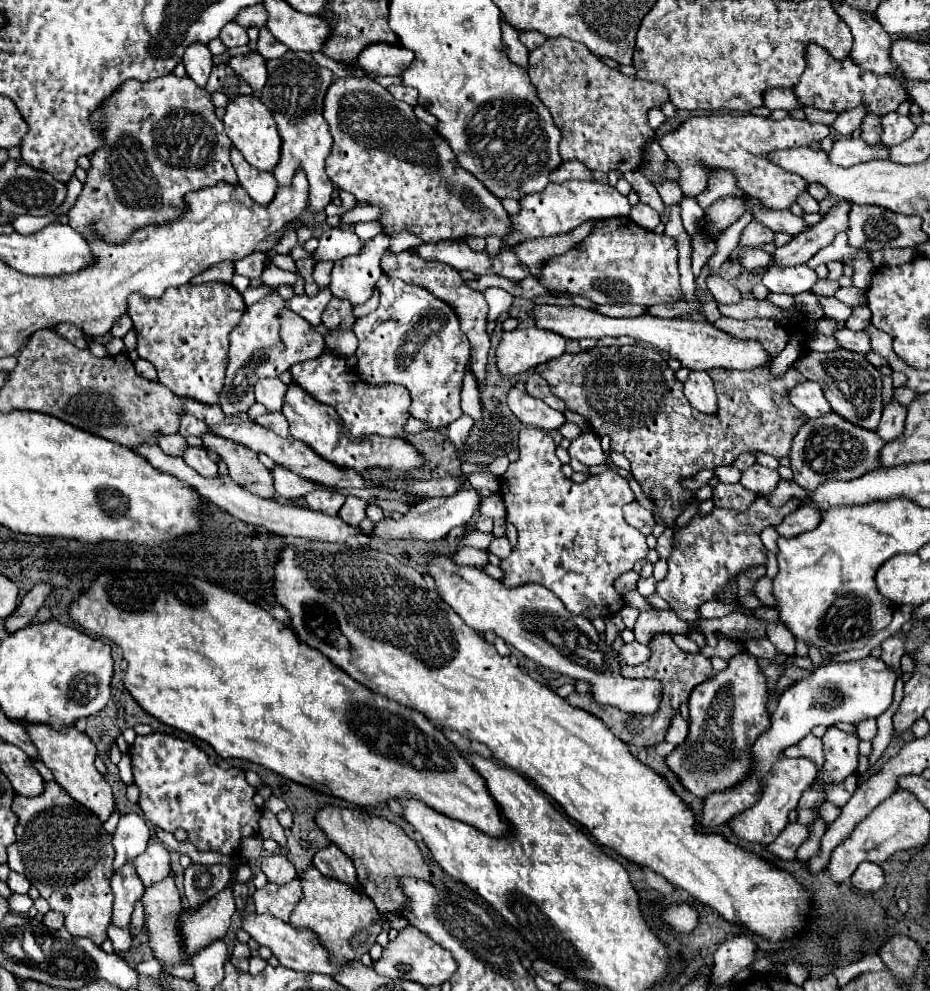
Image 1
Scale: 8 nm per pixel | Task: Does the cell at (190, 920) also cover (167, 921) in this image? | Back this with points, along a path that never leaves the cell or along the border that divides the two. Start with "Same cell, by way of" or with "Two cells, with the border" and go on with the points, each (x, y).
Two cells, with the border (186, 962), (186, 950), (184, 950), (182, 944), (182, 935), (181, 928), (179, 927), (179, 918), (182, 915), (182, 912), (186, 910), (187, 907)

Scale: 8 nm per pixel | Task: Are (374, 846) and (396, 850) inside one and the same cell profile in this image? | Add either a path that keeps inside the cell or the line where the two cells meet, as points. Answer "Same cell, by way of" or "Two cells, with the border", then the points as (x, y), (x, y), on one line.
Same cell, by way of (385, 846)

